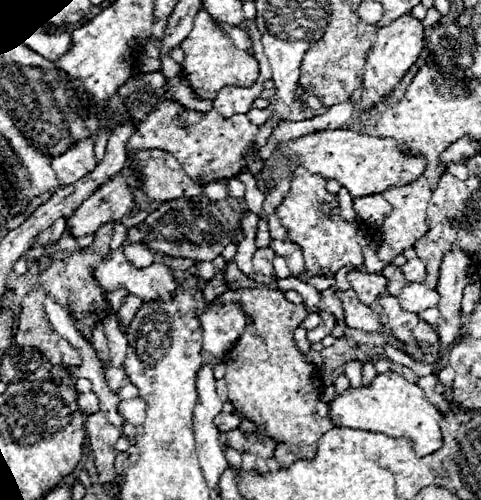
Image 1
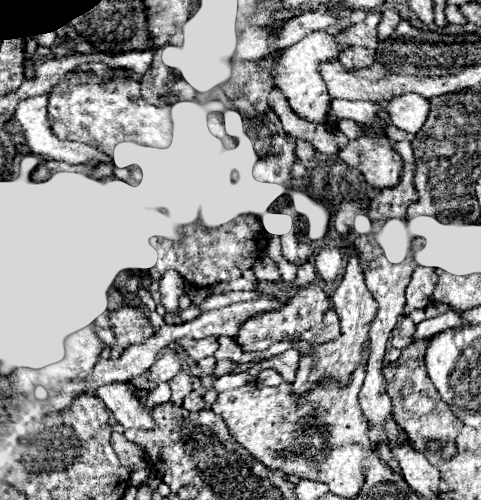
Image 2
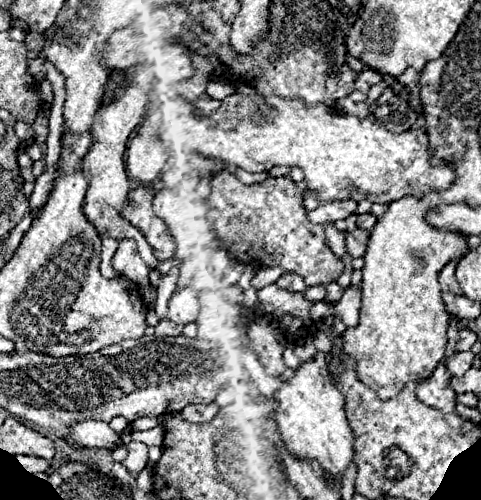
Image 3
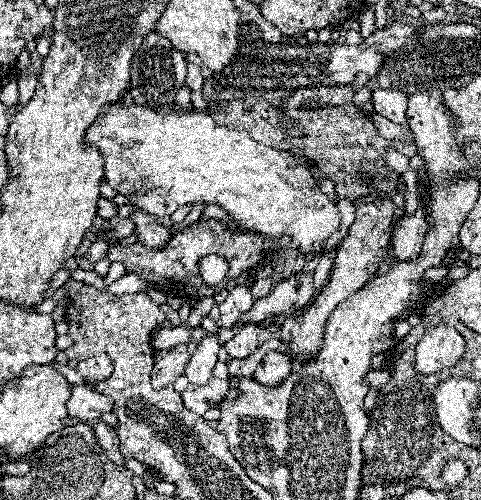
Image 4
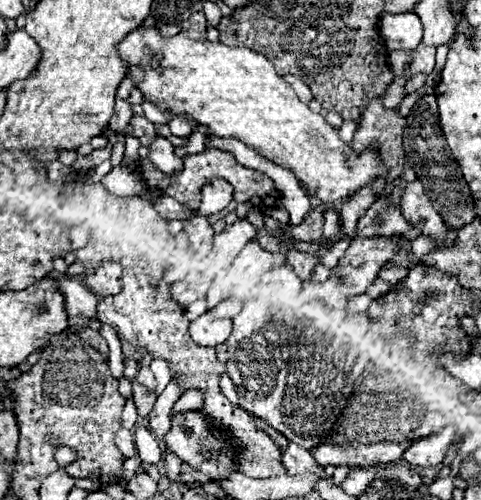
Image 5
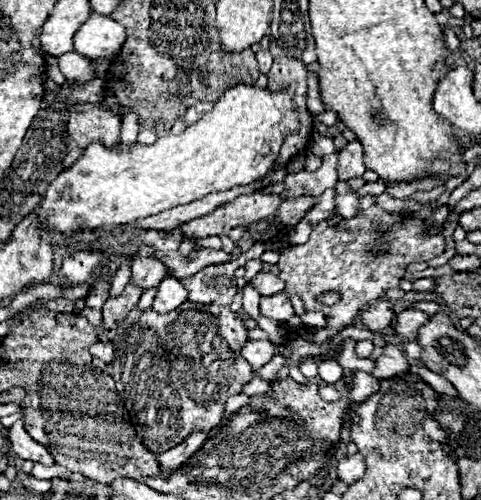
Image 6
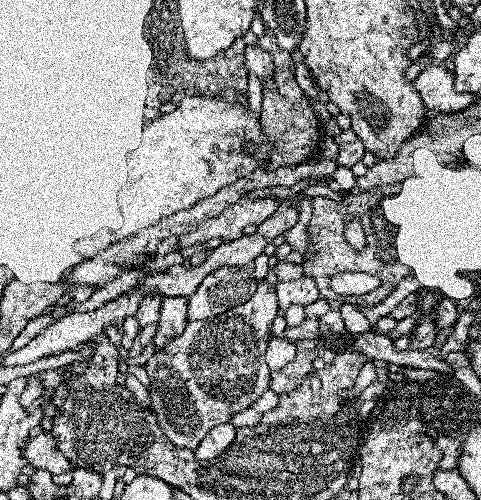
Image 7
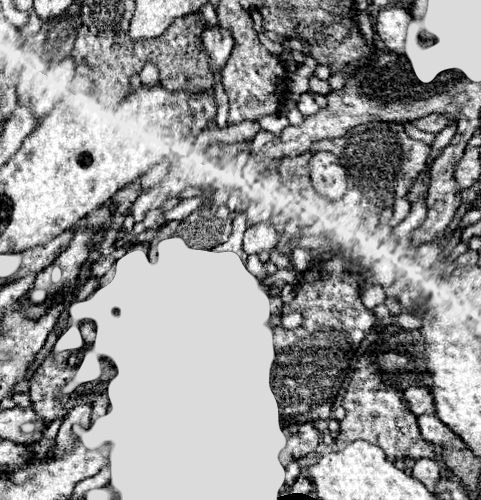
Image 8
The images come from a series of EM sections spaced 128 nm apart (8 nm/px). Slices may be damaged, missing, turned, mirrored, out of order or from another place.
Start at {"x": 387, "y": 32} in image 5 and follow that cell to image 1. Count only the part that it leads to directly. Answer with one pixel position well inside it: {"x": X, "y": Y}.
{"x": 77, "y": 161}

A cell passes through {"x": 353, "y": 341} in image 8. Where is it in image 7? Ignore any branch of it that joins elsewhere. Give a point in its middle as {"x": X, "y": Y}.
{"x": 102, "y": 425}

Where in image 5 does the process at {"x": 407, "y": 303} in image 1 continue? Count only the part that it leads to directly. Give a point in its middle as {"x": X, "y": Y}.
{"x": 226, "y": 248}

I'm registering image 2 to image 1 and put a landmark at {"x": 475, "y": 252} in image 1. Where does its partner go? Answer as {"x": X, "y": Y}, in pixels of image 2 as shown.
{"x": 190, "y": 468}

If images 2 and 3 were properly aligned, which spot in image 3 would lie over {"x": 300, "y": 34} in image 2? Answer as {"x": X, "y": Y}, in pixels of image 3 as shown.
{"x": 282, "y": 7}

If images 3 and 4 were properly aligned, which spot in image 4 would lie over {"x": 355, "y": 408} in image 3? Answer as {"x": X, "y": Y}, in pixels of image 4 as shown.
{"x": 6, "y": 368}

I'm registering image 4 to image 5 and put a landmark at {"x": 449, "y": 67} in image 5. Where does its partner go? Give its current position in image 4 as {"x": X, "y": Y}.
{"x": 436, "y": 126}

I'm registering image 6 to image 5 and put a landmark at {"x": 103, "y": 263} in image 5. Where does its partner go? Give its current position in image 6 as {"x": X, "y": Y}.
{"x": 368, "y": 295}

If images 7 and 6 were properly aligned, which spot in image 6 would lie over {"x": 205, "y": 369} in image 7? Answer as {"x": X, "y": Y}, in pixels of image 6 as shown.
{"x": 185, "y": 351}

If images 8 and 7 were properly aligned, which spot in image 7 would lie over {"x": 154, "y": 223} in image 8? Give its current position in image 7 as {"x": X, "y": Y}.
{"x": 183, "y": 274}

